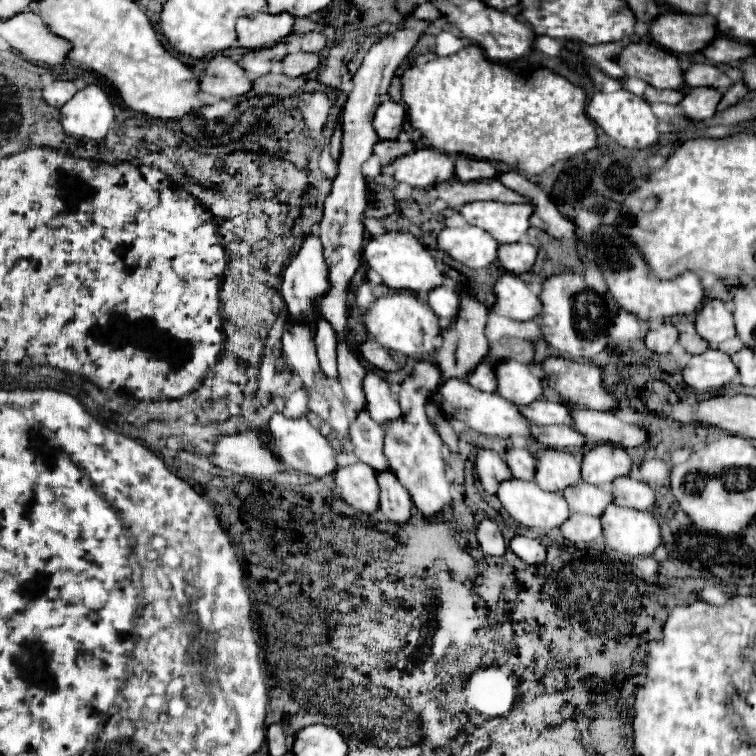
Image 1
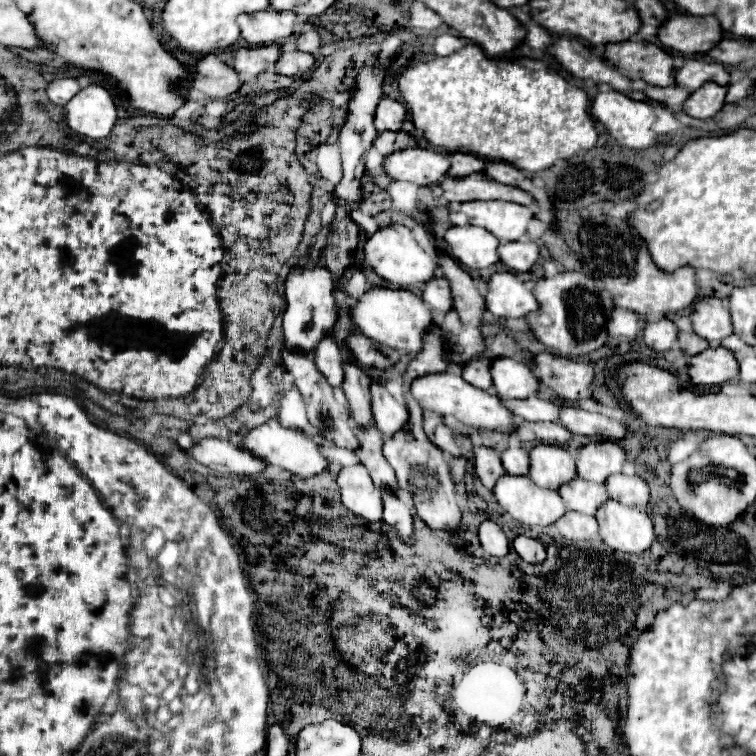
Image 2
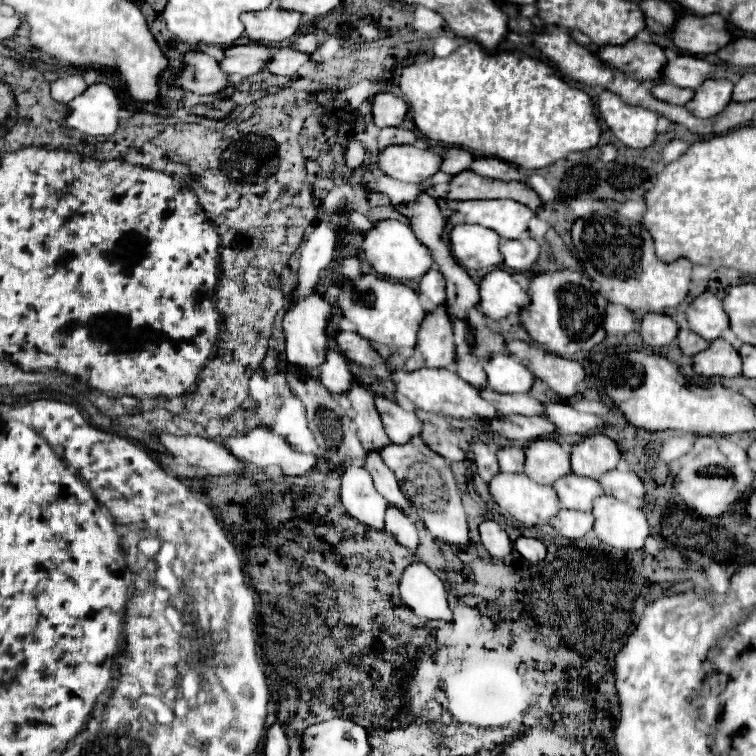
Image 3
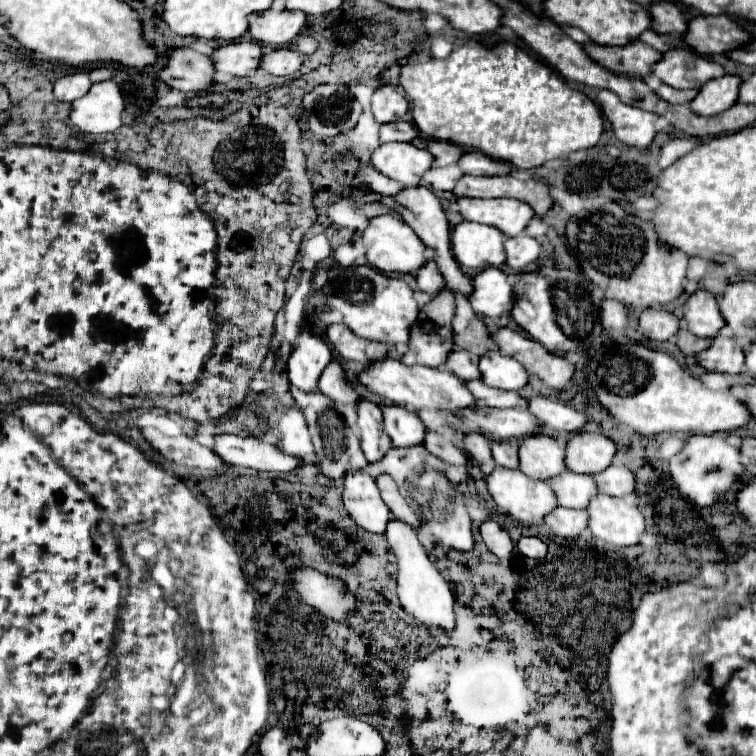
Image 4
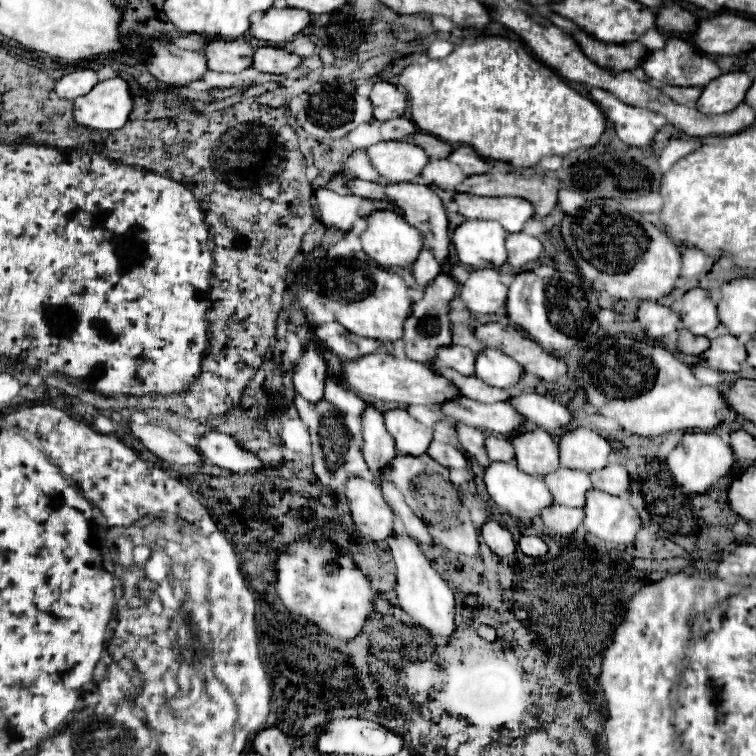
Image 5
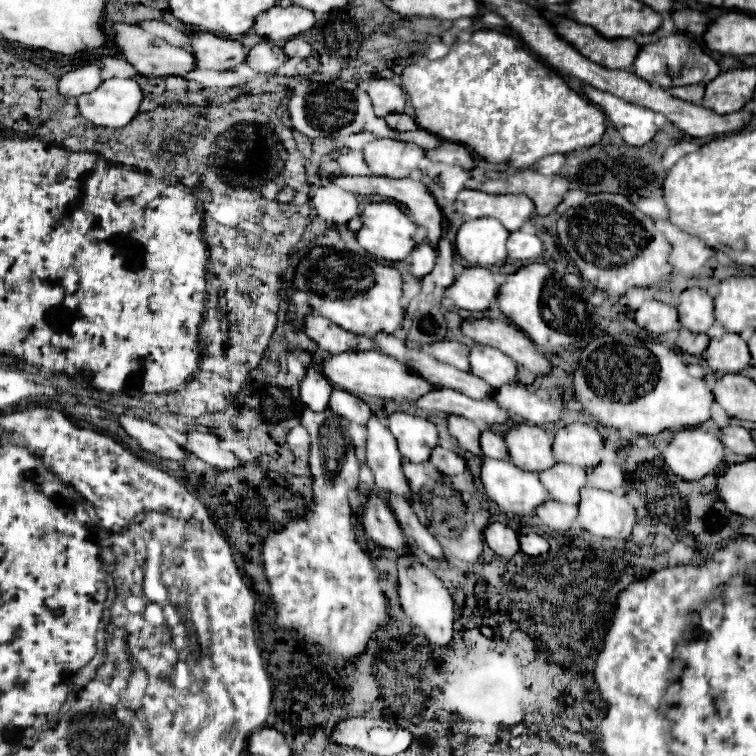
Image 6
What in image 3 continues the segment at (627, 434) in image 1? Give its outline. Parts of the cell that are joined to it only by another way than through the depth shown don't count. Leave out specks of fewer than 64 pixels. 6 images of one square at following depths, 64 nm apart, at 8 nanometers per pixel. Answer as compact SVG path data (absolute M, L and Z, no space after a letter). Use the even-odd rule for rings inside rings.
M544 402L546 420L550 420L562 434L588 434L590 430L602 428L602 420L594 414L578 412L570 404L562 402Z

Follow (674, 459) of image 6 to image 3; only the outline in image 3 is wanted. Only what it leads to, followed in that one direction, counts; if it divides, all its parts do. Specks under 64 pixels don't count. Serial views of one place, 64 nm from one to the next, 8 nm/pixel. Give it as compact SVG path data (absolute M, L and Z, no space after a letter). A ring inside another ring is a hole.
M698 436L692 450L682 458L670 462L674 488L684 506L696 510L700 516L718 518L726 508L750 494L754 488L754 472L748 466L746 450L734 444L728 436Z

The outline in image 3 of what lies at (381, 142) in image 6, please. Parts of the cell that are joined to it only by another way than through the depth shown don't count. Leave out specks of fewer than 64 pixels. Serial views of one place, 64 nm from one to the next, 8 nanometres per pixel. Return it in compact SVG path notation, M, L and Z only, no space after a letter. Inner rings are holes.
M410 144L388 146L378 152L378 168L400 182L420 184L440 168L442 158L430 150L420 150Z

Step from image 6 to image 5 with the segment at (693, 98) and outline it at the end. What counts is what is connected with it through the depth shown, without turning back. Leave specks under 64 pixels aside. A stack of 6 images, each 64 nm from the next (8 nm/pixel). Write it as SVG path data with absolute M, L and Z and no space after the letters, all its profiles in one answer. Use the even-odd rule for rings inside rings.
M662 86L660 88L668 98L672 98L674 102L678 104L688 104L688 106L694 106L696 100L700 98L702 94L702 88L668 88L668 86Z

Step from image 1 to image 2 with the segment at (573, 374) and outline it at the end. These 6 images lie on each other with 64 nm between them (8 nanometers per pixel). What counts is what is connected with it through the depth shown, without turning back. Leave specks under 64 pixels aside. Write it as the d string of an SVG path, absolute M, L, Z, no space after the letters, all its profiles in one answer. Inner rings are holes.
M548 352L532 356L528 362L540 382L550 386L564 400L586 400L590 398L590 386L594 370L588 364L572 362Z

